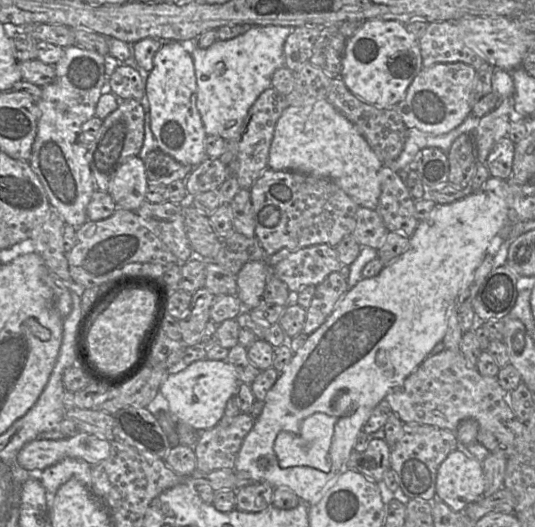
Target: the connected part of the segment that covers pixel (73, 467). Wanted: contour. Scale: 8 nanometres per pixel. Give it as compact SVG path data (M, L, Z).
M65 458L41 470L41 483L49 497L52 497L59 487L71 478L76 478L90 487L91 468L92 465L83 459Z

